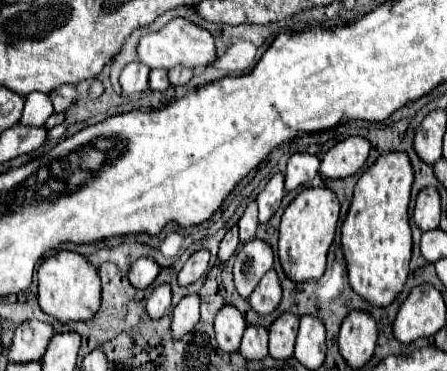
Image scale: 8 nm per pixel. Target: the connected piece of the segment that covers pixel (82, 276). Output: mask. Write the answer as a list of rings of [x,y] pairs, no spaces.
[[[60,251],[58,255],[46,259],[38,269],[38,301],[46,315],[58,321],[78,321],[90,319],[100,305],[100,277],[90,261],[74,251]]]

